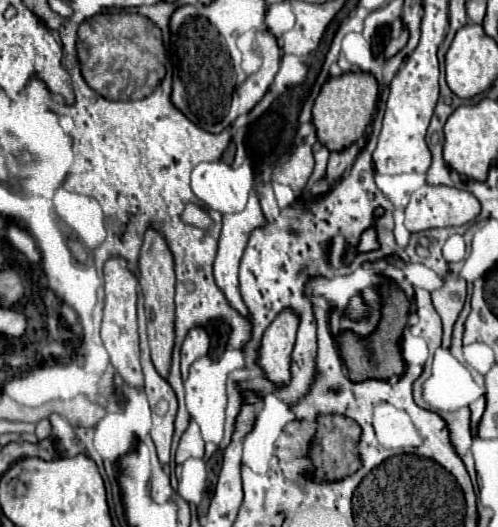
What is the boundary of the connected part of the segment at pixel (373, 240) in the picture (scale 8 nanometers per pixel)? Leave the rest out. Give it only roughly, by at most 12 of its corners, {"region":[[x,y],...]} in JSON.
{"region":[[376,228],[360,234],[356,252],[378,250]]}

